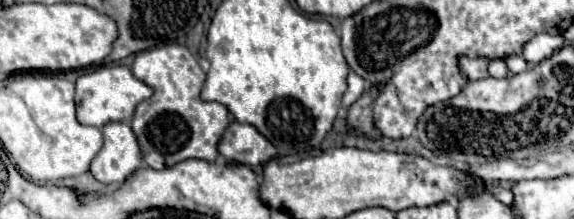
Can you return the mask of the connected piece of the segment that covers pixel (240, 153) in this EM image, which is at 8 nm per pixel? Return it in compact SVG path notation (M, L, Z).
M239 123L239 135L227 131L221 139L219 153L229 161L241 165L261 165L273 159L277 155L277 149L253 125Z

